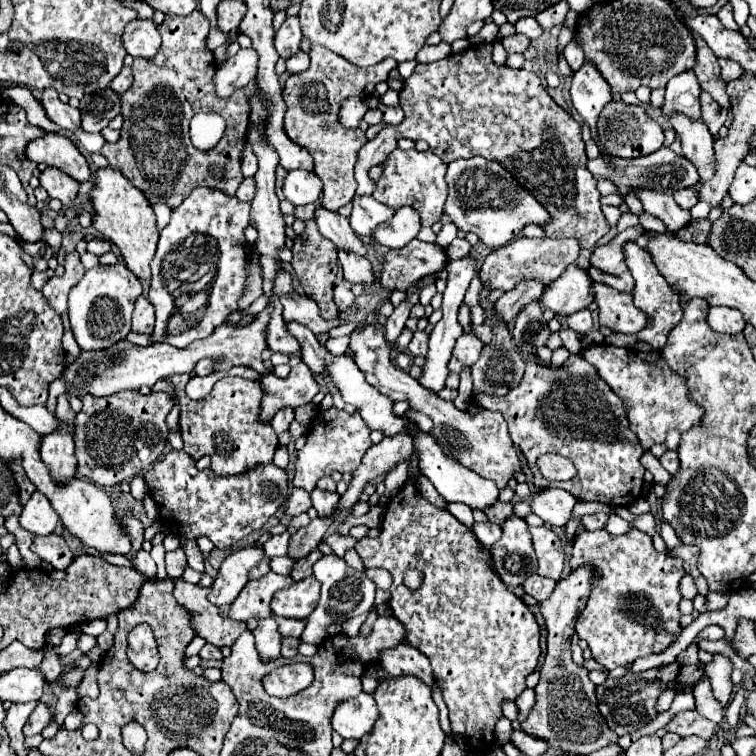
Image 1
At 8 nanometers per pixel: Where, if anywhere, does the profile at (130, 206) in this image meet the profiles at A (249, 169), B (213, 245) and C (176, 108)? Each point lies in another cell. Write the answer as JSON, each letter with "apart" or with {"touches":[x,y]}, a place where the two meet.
{"A":"apart","B":{"touches":[153,256]},"C":{"touches":[131,183]}}

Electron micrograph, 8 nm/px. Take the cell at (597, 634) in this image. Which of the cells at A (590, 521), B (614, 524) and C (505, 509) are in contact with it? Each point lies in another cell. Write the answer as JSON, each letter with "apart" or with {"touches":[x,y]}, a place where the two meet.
{"A":{"touches":[591,530]},"B":{"touches":[614,534]},"C":"apart"}

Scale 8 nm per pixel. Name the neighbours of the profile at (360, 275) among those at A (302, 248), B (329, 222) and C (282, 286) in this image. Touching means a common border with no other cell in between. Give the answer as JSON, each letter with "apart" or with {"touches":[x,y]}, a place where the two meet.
{"A":{"touches":[338,261]},"B":{"touches":[351,251]},"C":"apart"}

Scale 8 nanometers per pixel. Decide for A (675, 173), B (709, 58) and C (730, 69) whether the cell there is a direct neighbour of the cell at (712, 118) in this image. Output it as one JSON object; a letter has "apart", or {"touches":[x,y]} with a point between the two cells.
{"A":"apart","B":{"touches":[713,99]},"C":"apart"}

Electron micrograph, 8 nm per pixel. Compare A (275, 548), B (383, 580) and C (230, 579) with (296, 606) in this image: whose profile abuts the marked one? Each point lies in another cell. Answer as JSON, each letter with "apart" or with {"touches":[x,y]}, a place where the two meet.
{"A":"apart","B":"apart","C":"apart"}

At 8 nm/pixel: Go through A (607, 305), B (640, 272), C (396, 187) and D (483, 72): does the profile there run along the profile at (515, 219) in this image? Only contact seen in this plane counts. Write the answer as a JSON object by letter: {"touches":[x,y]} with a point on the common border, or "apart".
{"A":"apart","B":"apart","C":{"touches":[446,187]},"D":{"touches":[513,176]}}

